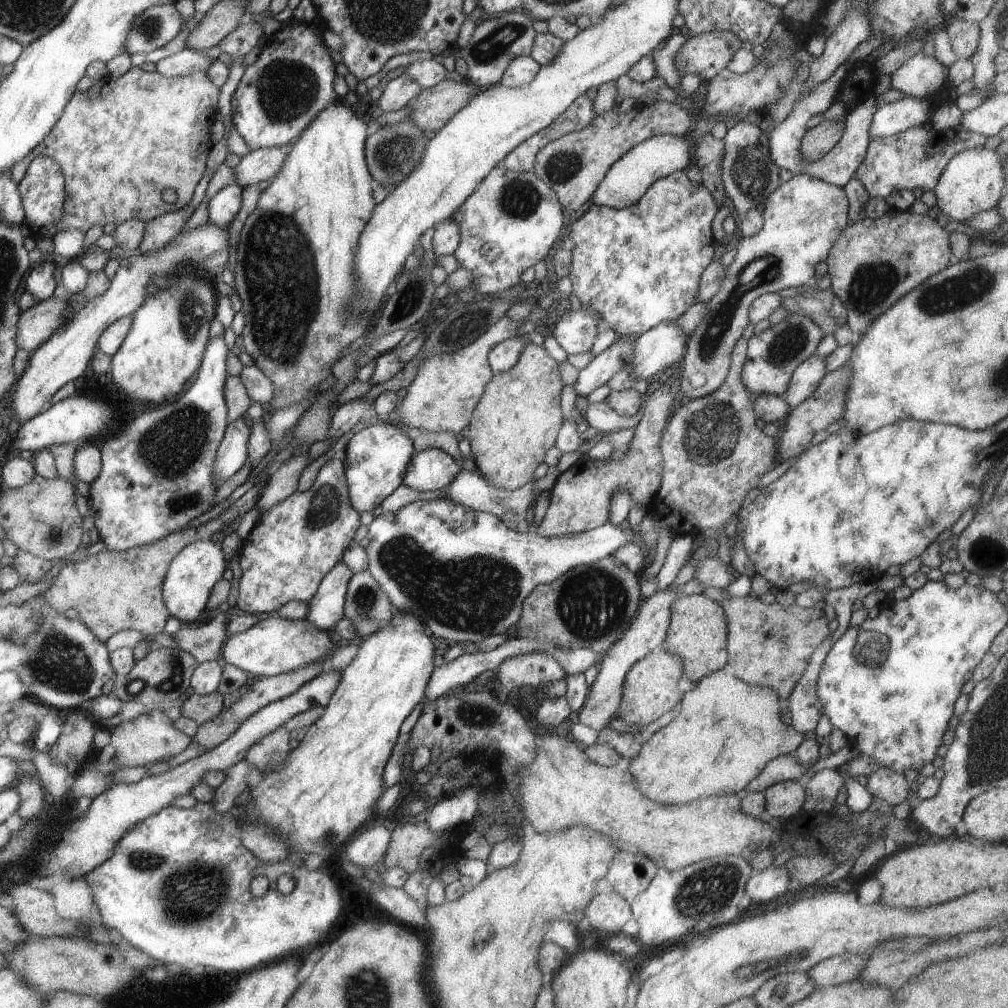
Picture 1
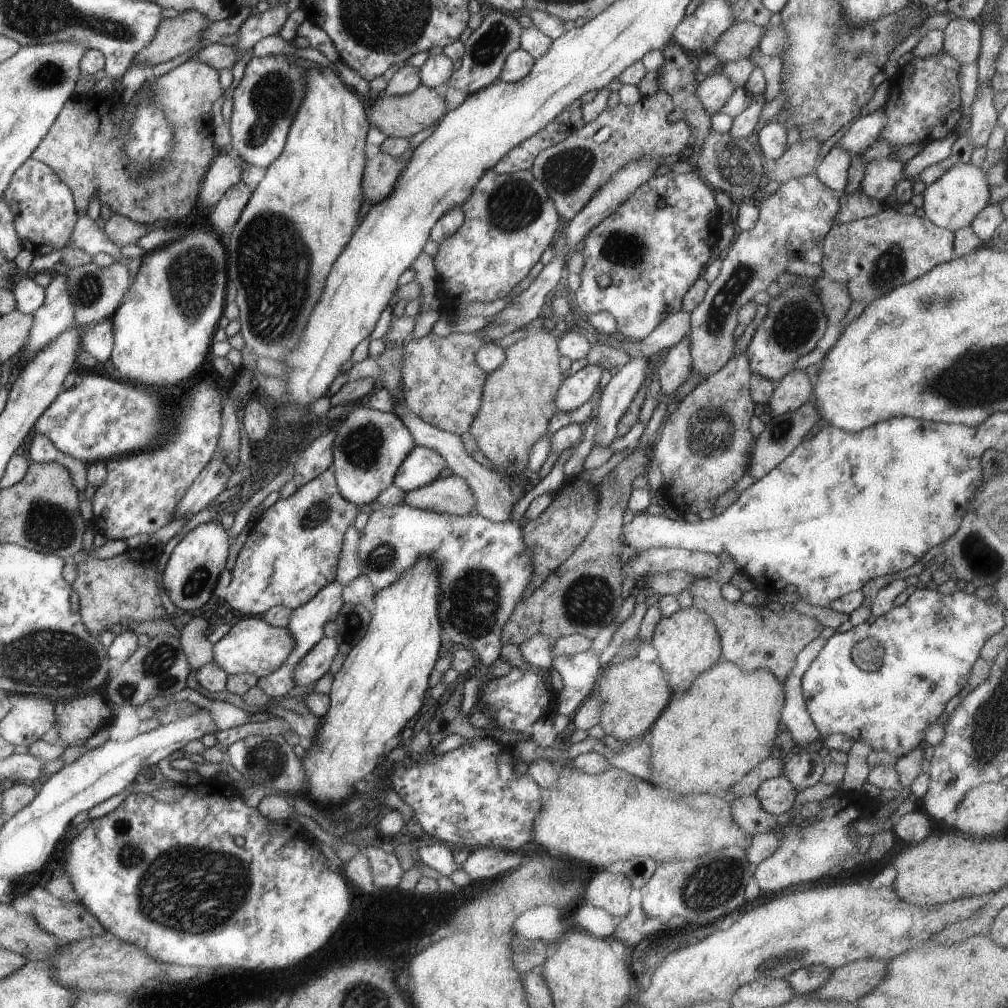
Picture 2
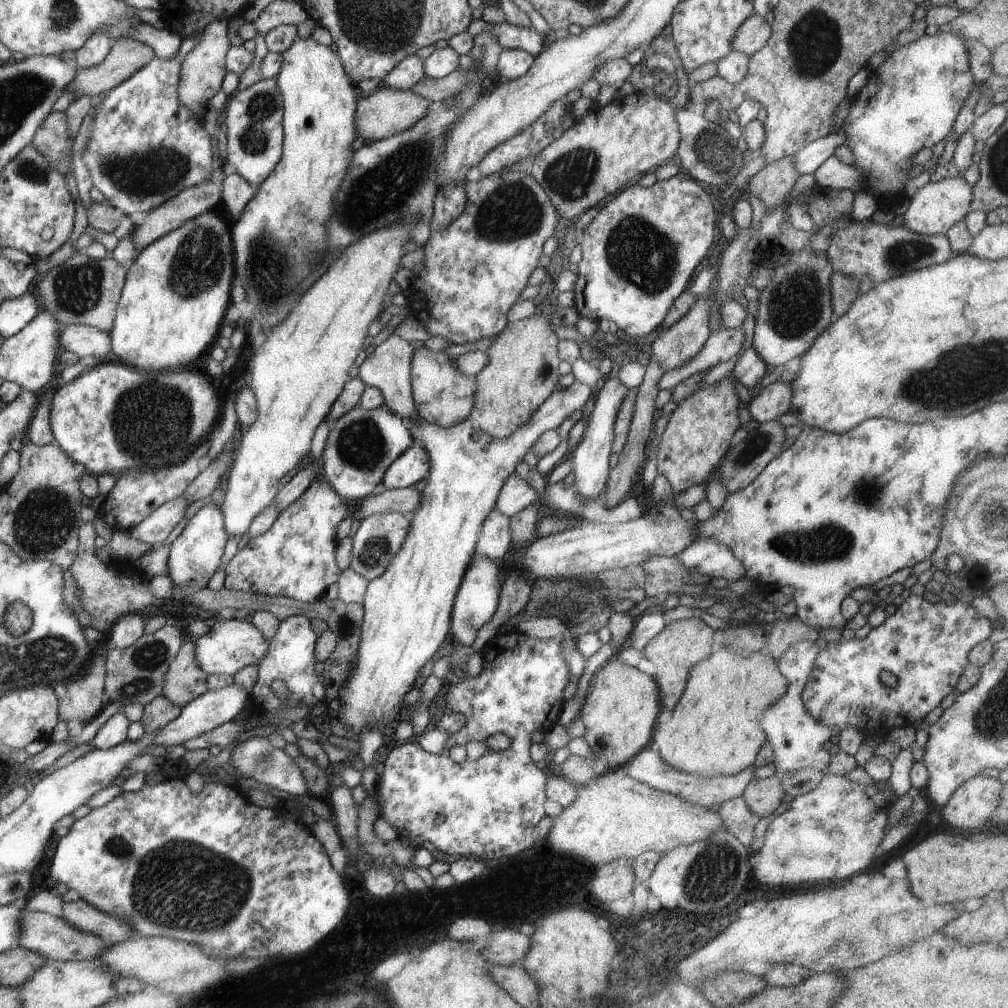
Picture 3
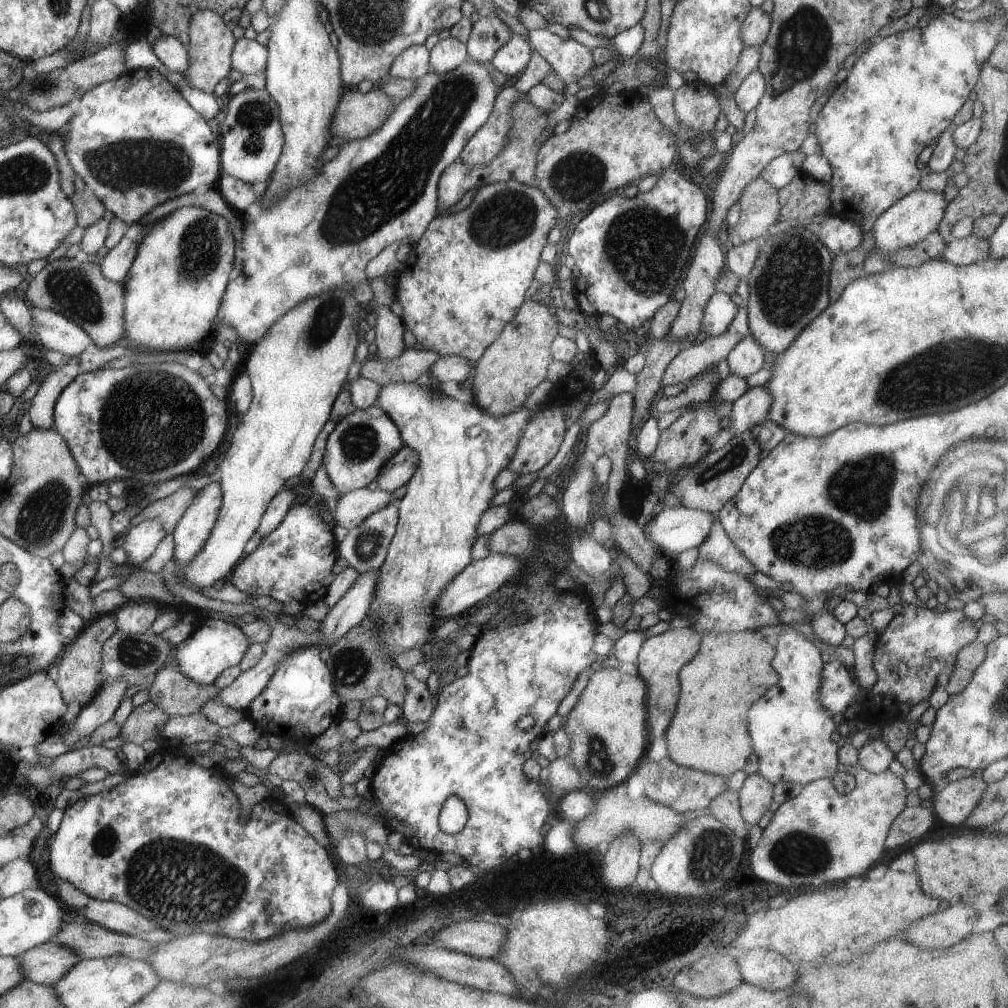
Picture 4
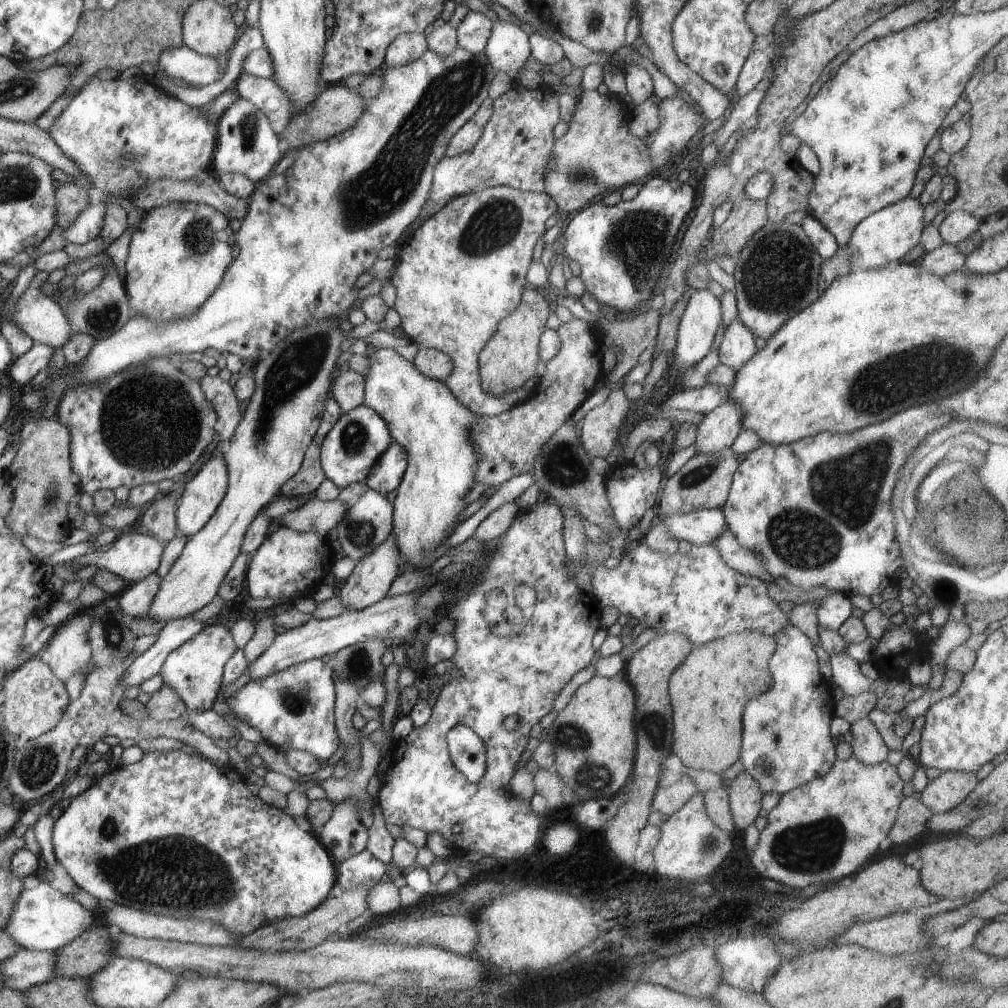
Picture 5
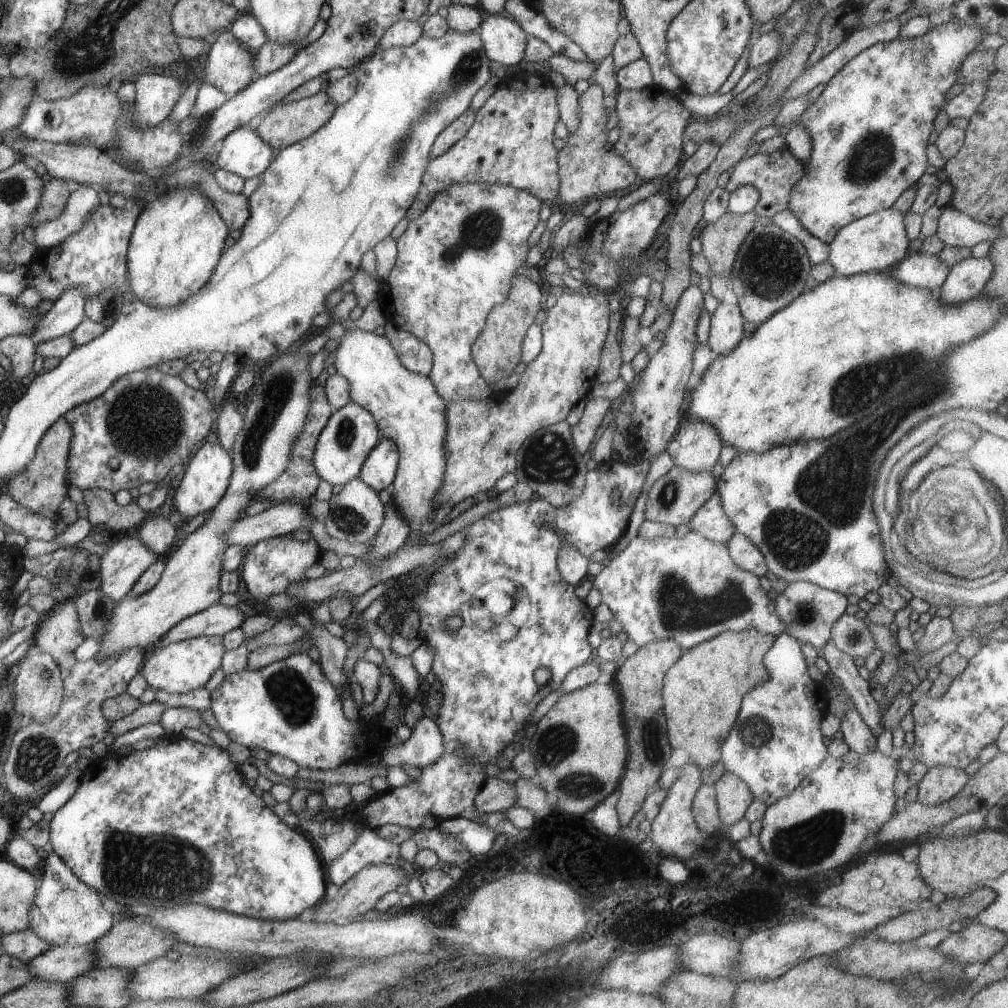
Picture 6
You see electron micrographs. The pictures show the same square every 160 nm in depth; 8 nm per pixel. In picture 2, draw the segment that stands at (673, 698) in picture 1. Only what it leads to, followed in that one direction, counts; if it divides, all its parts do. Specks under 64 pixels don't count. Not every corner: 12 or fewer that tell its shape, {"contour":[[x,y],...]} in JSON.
{"contour":[[657,660],[605,668],[605,734],[650,731],[674,695]]}

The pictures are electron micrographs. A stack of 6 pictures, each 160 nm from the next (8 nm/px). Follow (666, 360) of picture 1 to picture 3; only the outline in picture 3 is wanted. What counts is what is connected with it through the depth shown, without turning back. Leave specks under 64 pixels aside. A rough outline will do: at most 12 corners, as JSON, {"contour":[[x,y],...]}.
{"contour":[[596,389],[580,444],[569,452],[583,497],[598,497],[611,471],[615,420],[628,389]]}

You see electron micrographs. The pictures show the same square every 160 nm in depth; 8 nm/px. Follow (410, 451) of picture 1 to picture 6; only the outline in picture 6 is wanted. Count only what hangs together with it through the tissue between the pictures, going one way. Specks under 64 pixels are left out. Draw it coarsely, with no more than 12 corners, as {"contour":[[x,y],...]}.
{"contour":[[350,402],[317,440],[321,480],[358,479],[381,438],[376,419]]}

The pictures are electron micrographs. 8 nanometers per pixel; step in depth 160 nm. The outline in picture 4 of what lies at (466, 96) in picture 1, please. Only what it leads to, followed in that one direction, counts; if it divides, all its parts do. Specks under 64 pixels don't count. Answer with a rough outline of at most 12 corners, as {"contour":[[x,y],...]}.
{"contour":[[374,87],[346,88],[333,136],[355,141],[377,131],[395,103]]}

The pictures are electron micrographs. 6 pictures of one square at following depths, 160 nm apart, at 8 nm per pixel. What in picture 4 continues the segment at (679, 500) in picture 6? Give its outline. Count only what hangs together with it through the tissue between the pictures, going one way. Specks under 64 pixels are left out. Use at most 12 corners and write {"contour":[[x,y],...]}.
{"contour":[[752,431],[676,479],[681,506],[719,515],[760,462]]}

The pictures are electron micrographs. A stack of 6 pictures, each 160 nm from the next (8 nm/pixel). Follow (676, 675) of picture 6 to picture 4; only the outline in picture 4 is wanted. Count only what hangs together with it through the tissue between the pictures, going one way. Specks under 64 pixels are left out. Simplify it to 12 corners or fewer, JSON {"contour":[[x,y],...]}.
{"contour":[[760,631],[709,632],[665,730],[680,766],[727,779],[748,710],[779,681]]}

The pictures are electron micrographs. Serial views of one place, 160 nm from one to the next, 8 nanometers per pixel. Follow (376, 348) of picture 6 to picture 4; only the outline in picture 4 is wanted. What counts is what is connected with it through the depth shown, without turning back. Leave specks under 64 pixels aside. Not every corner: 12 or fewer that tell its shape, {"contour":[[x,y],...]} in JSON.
{"contour":[[416,383],[376,405],[419,454],[367,616],[394,660],[433,640],[537,410]]}

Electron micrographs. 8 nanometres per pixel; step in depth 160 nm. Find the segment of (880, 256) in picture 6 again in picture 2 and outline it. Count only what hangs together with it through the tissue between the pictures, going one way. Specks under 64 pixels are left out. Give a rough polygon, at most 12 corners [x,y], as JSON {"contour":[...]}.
{"contour":[[949,168],[926,186],[926,218],[970,227],[991,199],[985,168]]}

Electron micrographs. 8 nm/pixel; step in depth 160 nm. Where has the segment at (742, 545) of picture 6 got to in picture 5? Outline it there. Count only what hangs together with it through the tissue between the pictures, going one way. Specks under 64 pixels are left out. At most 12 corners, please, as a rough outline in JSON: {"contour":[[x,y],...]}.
{"contour":[[726,530],[710,545],[736,572],[774,580],[750,549]]}

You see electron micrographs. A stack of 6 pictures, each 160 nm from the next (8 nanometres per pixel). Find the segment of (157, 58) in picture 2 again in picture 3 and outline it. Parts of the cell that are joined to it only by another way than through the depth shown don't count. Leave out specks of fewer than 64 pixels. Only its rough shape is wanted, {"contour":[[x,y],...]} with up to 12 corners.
{"contour":[[117,40],[99,65],[78,68],[67,89],[97,98],[144,68],[156,53]]}

